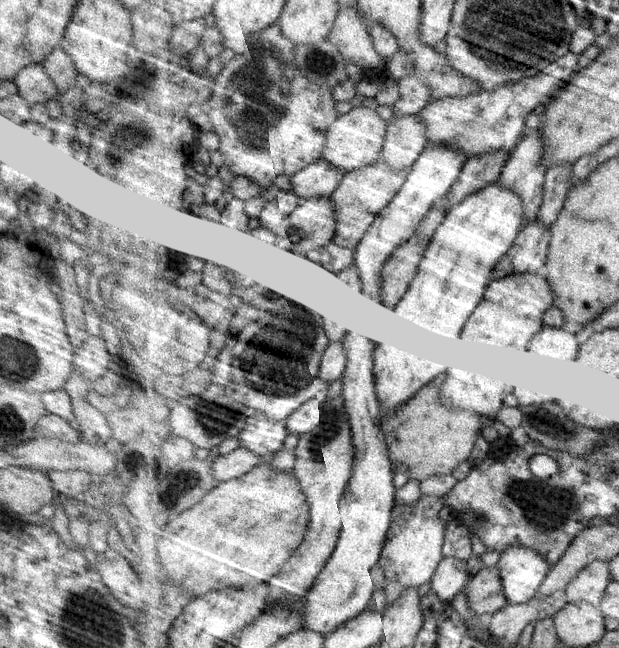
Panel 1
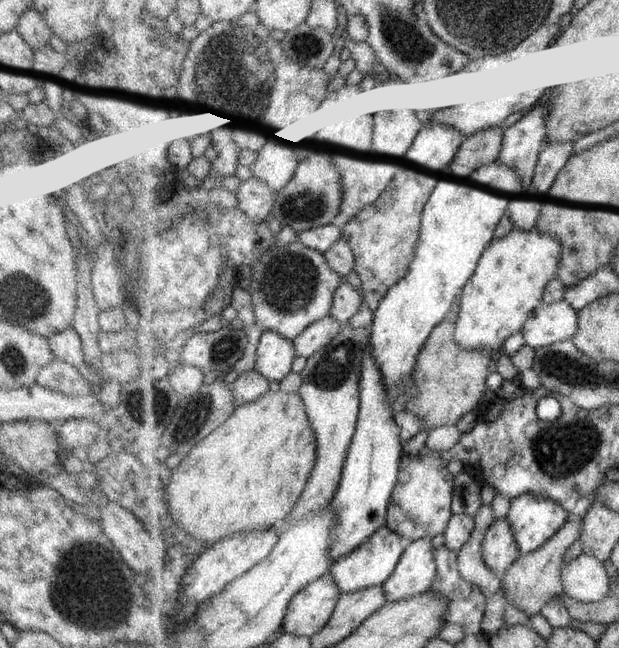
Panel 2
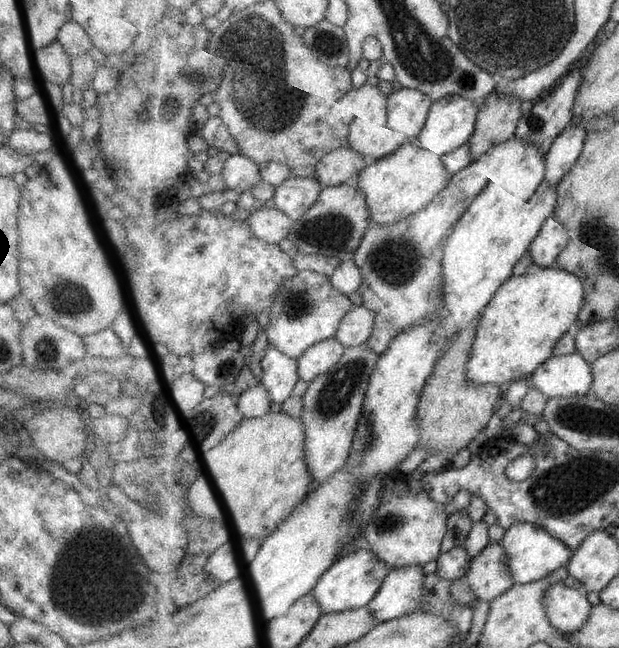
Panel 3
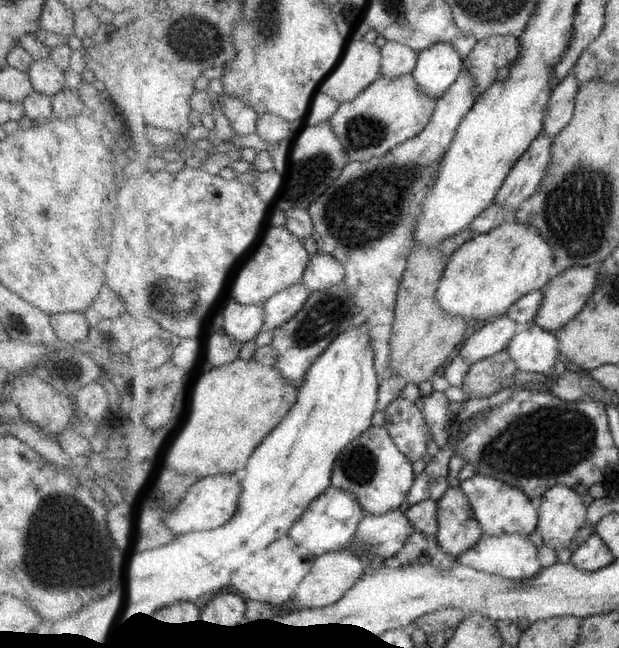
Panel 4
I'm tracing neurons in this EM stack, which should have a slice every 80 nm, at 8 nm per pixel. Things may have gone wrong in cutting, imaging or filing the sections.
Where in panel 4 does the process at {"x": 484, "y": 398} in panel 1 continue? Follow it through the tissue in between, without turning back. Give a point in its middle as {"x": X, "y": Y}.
{"x": 486, "y": 277}

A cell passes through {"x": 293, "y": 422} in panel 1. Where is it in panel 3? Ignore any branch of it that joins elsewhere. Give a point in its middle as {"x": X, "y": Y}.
{"x": 322, "y": 357}

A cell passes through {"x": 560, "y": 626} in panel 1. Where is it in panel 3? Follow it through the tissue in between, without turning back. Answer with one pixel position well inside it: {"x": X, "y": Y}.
{"x": 568, "y": 609}

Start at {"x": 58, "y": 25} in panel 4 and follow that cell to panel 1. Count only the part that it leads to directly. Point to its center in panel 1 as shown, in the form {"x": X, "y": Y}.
{"x": 34, "y": 86}

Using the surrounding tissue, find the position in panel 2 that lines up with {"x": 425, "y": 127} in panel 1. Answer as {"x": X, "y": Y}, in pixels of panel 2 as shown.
{"x": 406, "y": 131}

